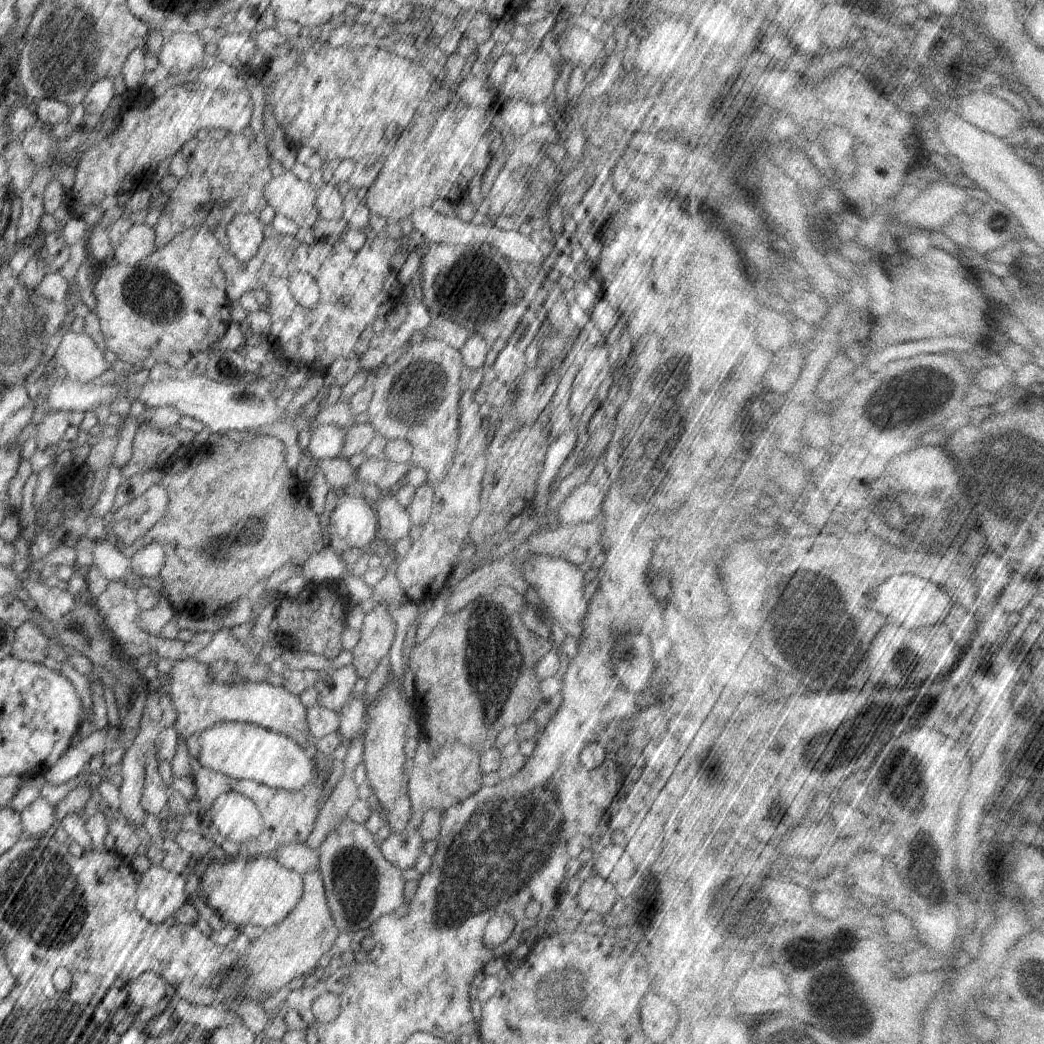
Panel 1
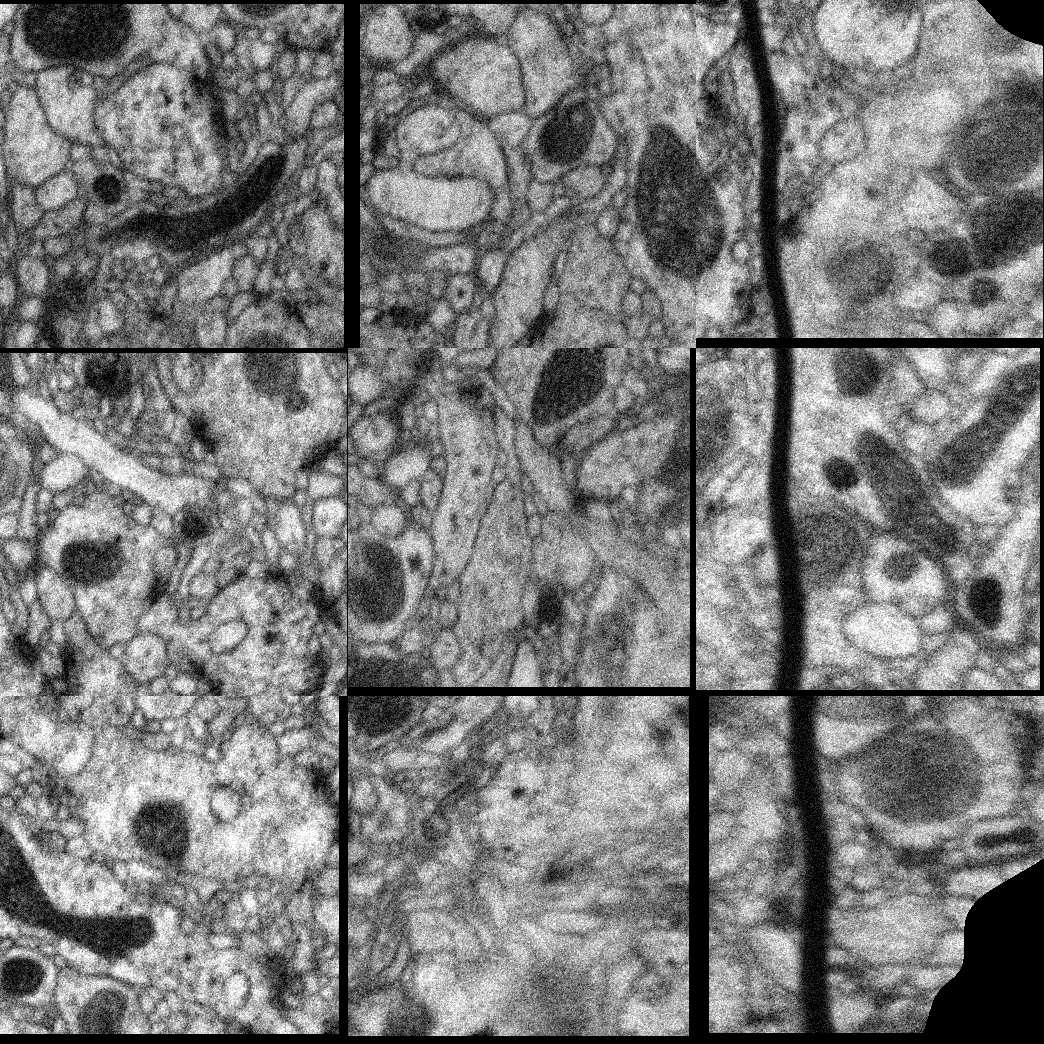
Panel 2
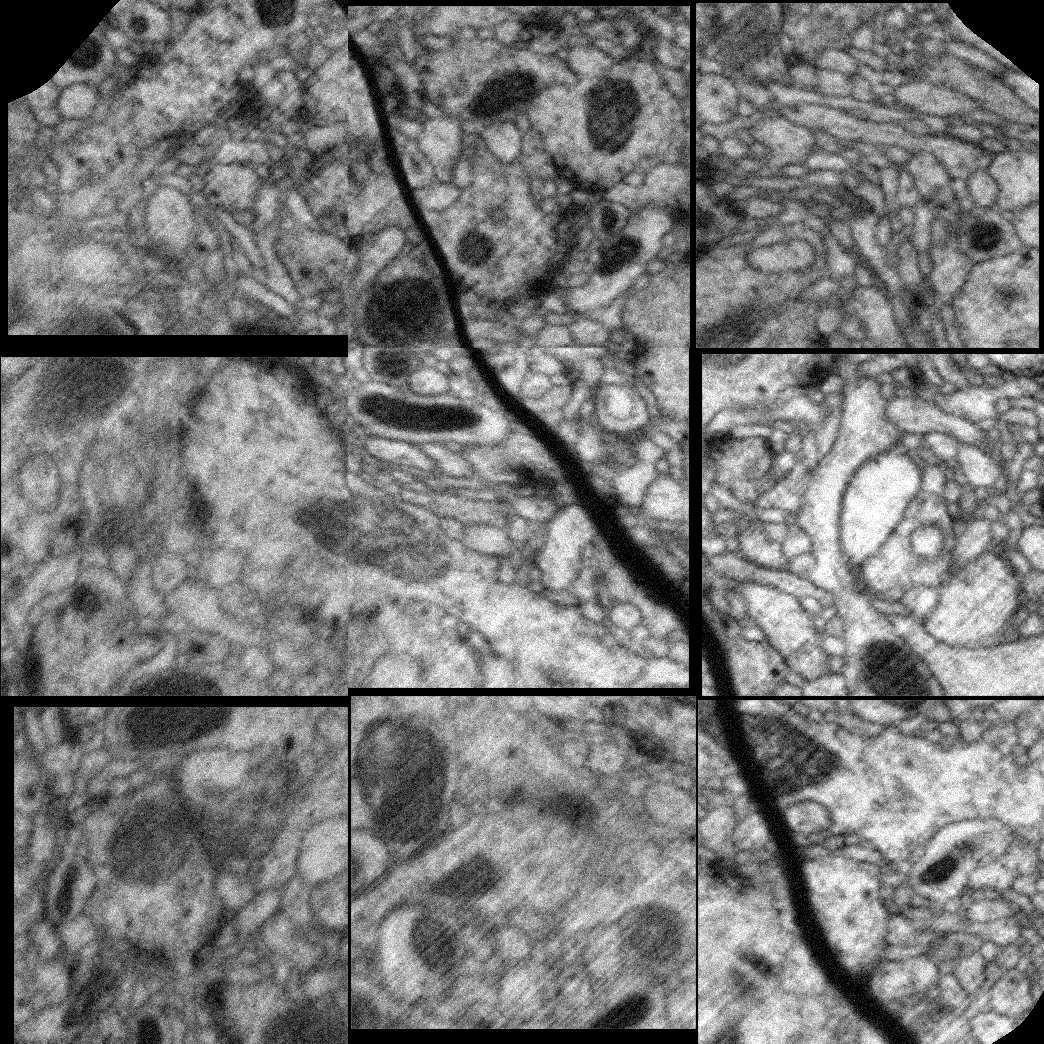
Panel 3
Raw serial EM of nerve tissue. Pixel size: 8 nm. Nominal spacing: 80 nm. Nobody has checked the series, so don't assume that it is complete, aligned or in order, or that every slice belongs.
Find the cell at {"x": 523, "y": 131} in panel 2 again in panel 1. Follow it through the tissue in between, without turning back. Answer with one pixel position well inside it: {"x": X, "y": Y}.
{"x": 298, "y": 858}

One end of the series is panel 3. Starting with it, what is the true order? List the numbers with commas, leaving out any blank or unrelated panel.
3, 1, 2

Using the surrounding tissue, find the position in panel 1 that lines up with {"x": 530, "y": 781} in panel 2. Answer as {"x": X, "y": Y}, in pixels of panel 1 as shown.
{"x": 644, "y": 283}

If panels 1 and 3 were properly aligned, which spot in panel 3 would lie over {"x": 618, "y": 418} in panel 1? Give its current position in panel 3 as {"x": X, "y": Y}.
{"x": 386, "y": 498}

